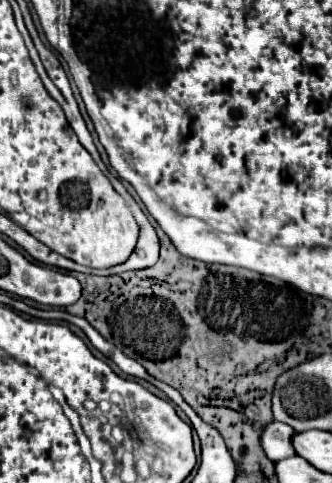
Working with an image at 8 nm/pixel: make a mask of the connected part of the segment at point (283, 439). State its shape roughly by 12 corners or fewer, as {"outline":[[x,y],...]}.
{"outline":[[278,421],[268,423],[260,435],[270,461],[294,455],[290,447],[294,429]]}

